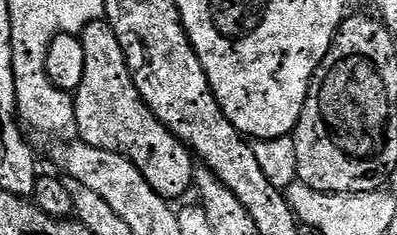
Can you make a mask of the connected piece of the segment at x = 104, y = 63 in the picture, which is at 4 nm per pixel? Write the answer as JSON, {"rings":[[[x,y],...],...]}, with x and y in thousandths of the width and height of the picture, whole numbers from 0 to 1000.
{"rings":[[[264,81],[237,85],[202,140],[202,166],[212,196],[212,332],[194,391],[184,396],[186,464],[191,468],[191,536],[196,540],[194,591],[207,596],[222,621],[242,621],[252,638],[272,638],[322,672],[363,740],[373,791],[418,838],[421,855],[441,860],[469,813],[481,813],[489,779],[491,668],[466,613],[431,570],[408,523],[390,502],[383,468],[353,417],[343,366],[332,349],[332,315],[317,277],[312,213],[292,162],[292,145],[277,123]]]}

